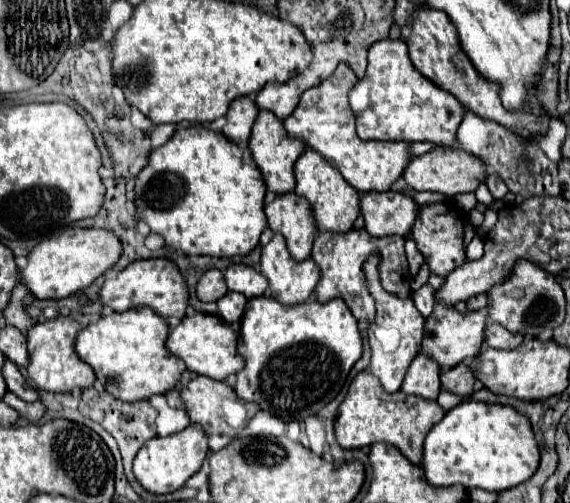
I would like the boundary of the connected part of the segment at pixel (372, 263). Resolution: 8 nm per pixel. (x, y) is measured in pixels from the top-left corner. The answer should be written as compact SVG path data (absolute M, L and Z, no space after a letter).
M378 251L372 253L369 259L363 263L363 273L365 273L365 281L367 281L367 289L375 299L377 305L377 315L375 315L375 323L369 327L369 345L371 345L371 363L369 363L369 371L381 381L383 389L387 393L395 393L401 387L401 381L407 373L409 363L413 361L413 357L419 353L419 343L423 337L423 323L425 317L417 311L417 307L413 305L411 299L397 299L395 295L387 293L381 283L379 283L378 265L380 263L380 254Z

